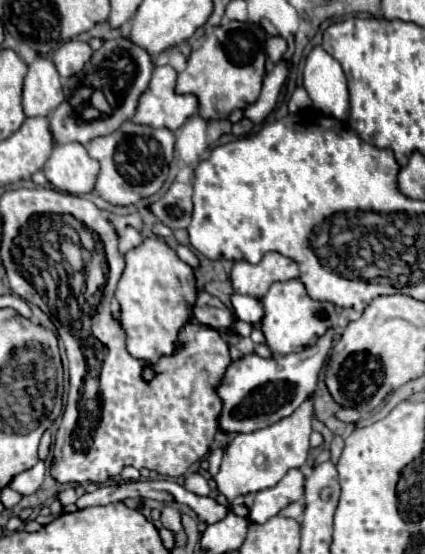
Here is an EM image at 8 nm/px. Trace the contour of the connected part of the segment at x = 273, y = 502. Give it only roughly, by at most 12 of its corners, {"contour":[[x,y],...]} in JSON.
{"contour":[[301,470],[255,494],[249,520],[265,524],[279,510],[303,498]]}

